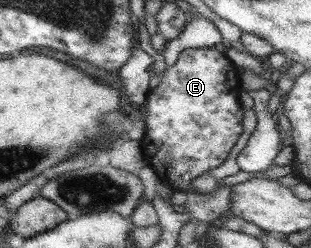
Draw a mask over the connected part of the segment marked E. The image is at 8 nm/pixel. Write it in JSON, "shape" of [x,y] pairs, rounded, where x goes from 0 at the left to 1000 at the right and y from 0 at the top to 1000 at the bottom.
{"shape":[[[685,190],[592,198],[547,270],[518,282],[524,286],[524,294],[518,294],[518,310],[495,327],[476,391],[469,395],[473,468],[469,496],[463,496],[469,504],[469,520],[453,577],[453,597],[460,601],[460,621],[473,641],[476,665],[498,690],[498,702],[514,730],[537,730],[559,770],[624,774],[624,762],[611,750],[614,726],[640,706],[650,710],[656,694],[669,694],[682,677],[711,665],[727,645],[743,597],[756,585],[765,544],[778,536],[781,435],[768,419],[765,403],[768,379],[781,367],[775,351],[772,282],[759,270],[759,262],[746,258],[723,222],[691,206]]]}

